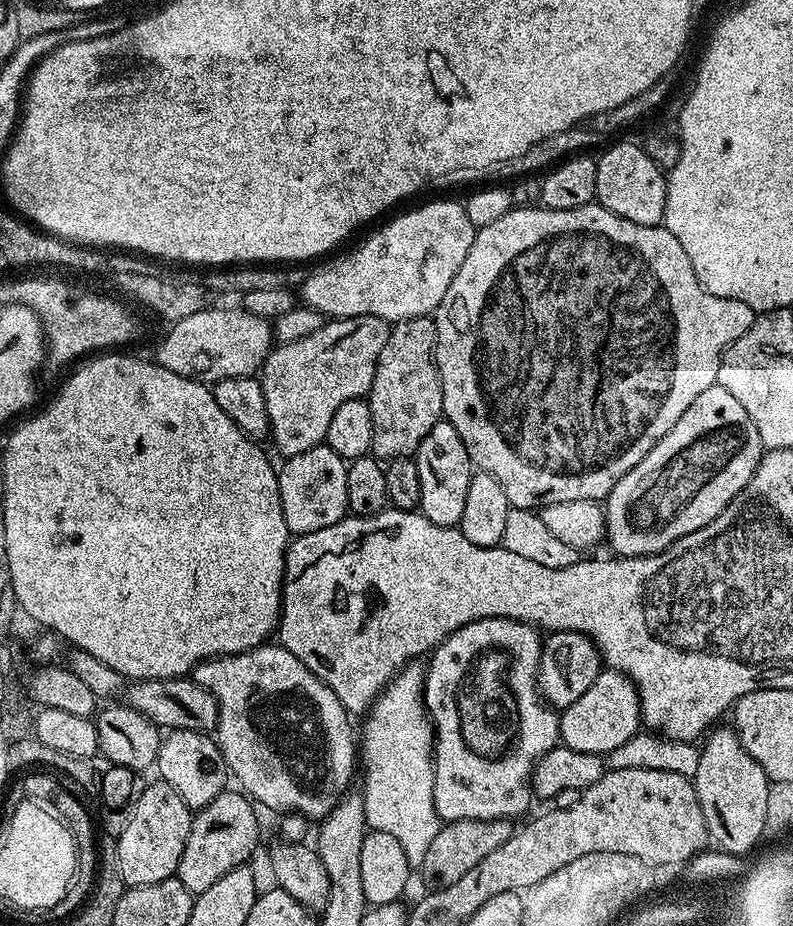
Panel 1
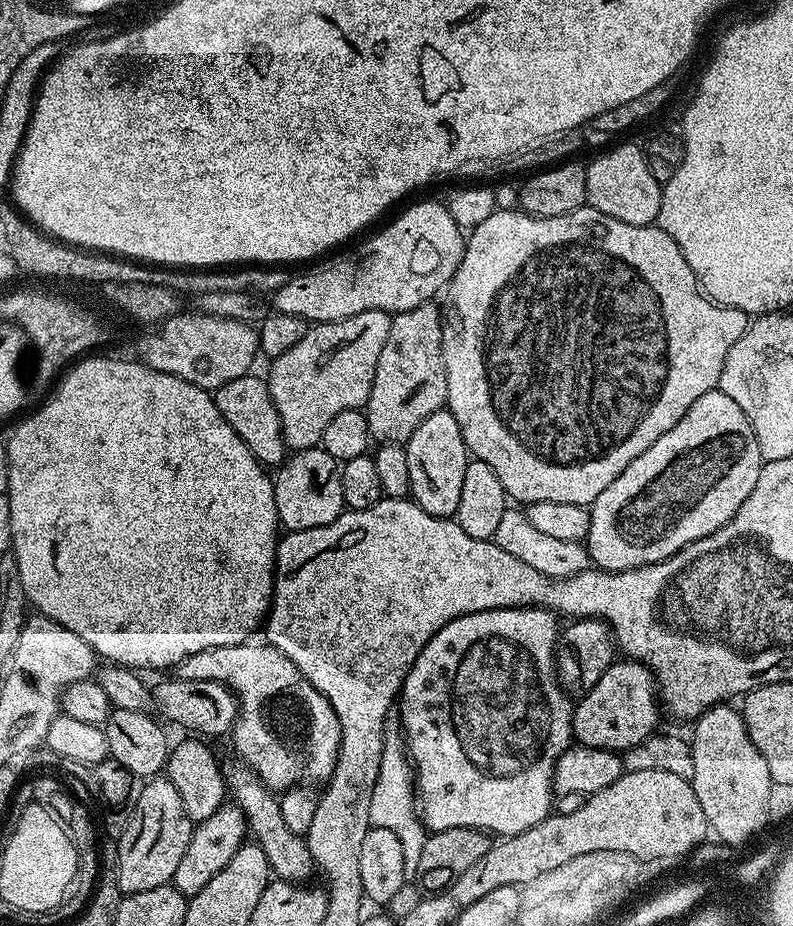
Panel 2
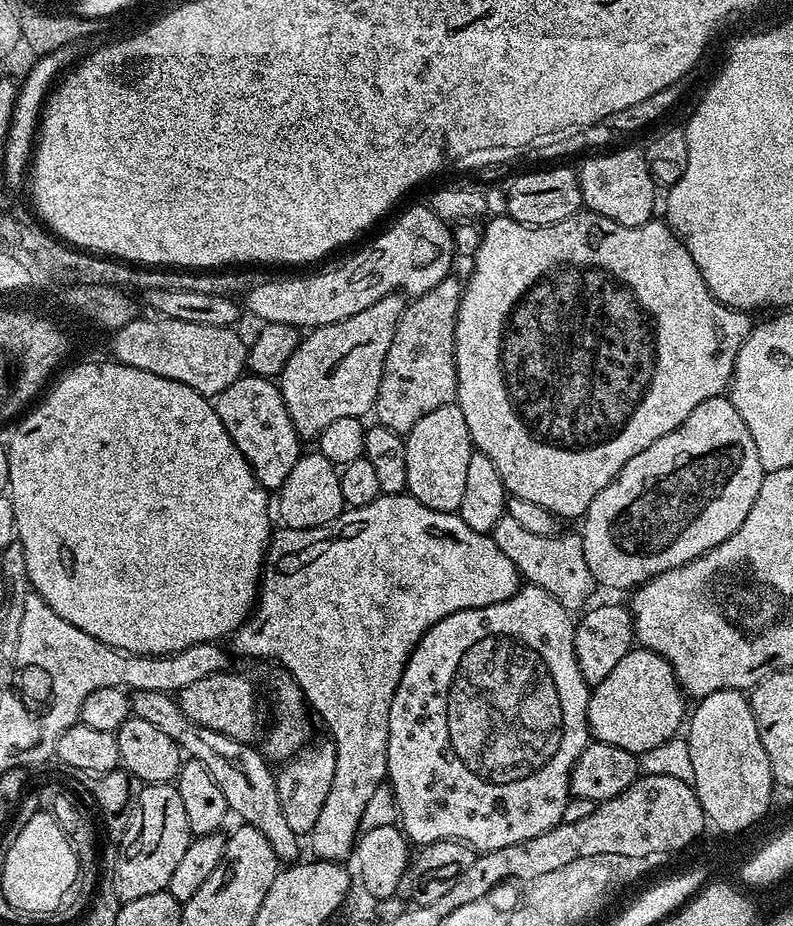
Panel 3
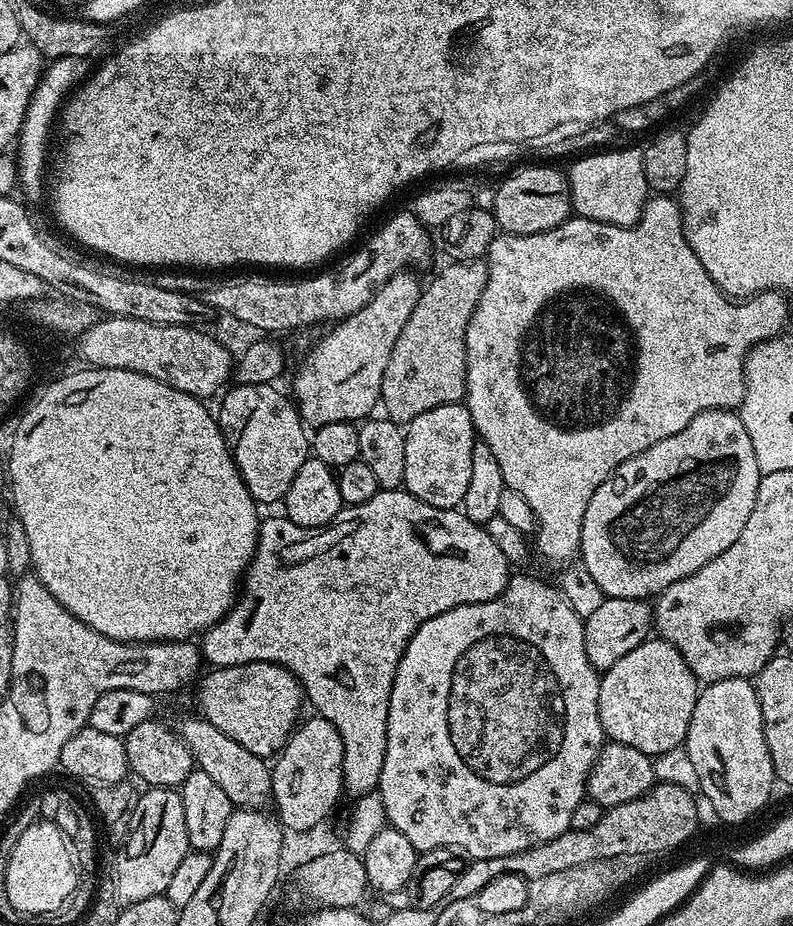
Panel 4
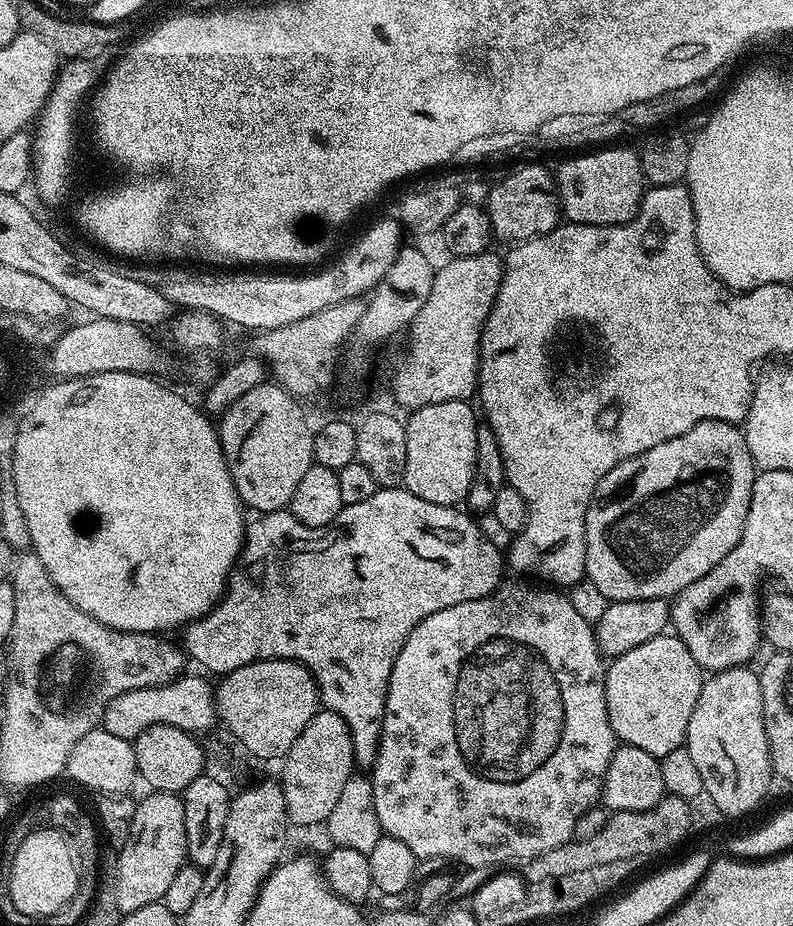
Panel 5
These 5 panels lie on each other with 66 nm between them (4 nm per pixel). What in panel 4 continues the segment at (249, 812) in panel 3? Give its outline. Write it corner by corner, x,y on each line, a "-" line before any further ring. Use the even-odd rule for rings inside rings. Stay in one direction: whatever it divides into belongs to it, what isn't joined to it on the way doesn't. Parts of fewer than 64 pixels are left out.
196,714
178,717
174,730
190,750
195,765
213,778
214,782
218,782
233,807
263,809
269,803
272,773
263,757
251,754
244,746
239,746
234,739
226,737
222,730
218,730

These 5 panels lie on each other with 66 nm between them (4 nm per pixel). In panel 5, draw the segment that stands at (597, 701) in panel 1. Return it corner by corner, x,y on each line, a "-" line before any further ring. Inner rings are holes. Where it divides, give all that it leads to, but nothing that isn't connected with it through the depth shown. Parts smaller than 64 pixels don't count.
675,634
655,636
650,638
650,642
642,642
642,646
634,646
634,650
626,650
626,654
615,657
607,665
604,673
604,689
606,690
606,710
610,714
610,726
614,730
617,741
620,744
638,746
638,750
646,750
646,754
654,754
658,758
685,747
688,739
688,727
690,726
690,714
694,714
694,706
698,706
698,698
705,679
705,673
698,666
698,662
694,662
694,654
690,654
690,650
686,650
686,642
682,642
680,637

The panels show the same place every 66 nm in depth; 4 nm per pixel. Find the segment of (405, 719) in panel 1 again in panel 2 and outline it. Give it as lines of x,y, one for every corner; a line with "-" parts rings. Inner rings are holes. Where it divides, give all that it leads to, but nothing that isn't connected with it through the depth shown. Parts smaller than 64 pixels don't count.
385,735
380,773
374,782
374,795
370,797
370,822
373,828
385,828
398,834
398,842
402,842
405,877
415,877
423,844
429,833
420,822
414,791
414,769
406,755
406,745
399,735

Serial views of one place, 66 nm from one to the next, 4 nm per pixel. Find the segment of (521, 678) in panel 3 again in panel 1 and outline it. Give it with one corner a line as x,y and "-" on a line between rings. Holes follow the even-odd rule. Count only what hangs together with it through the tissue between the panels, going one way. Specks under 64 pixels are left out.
491,616
485,620
470,622
458,630
454,630
454,634
446,637
437,648
432,649
427,657
426,668
429,673
468,672
461,678
460,684
435,684
432,678
425,679
424,682
424,710
428,713
428,719
434,729
434,806
436,807
436,813
440,815
441,821
447,822
460,819
512,820
517,818
516,816
522,815
531,806
532,800
534,801
534,793
530,783
532,770
540,757
560,744
559,715
546,703
536,683
541,647
541,633
533,625
526,624
522,620
507,620
506,618

